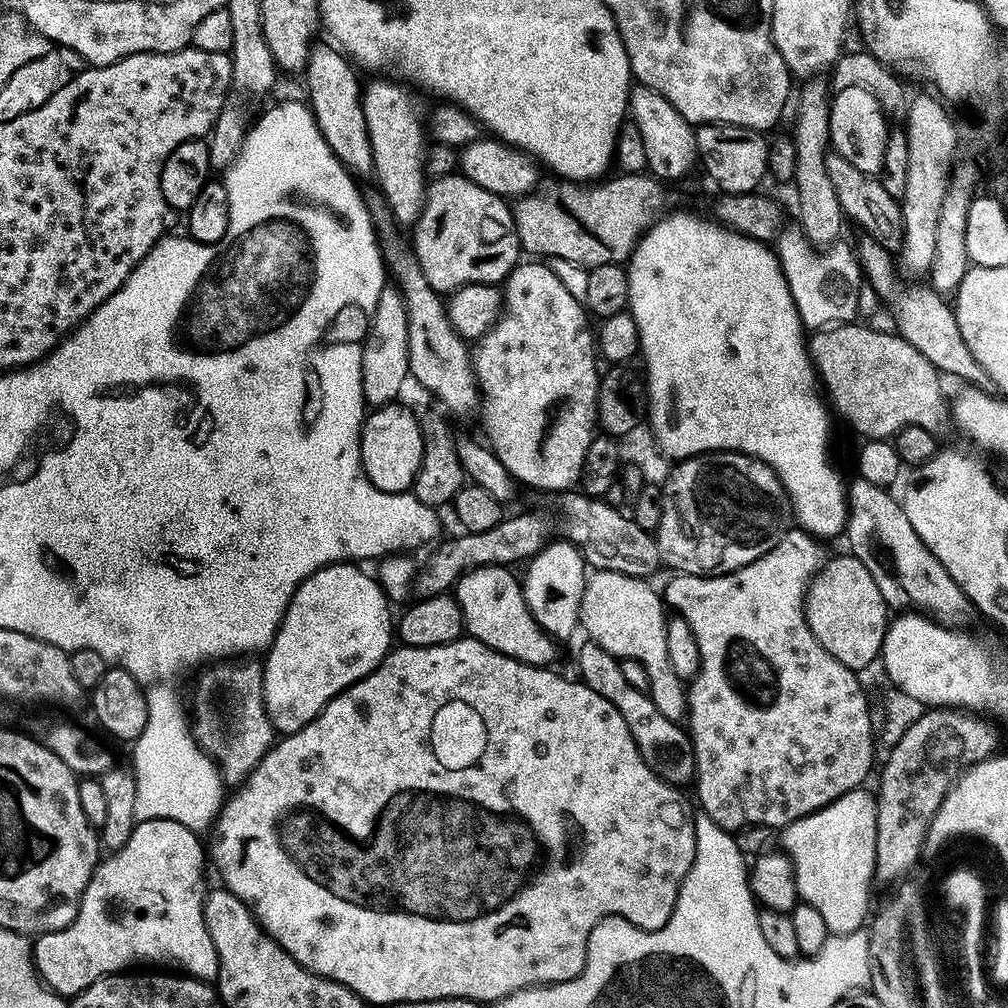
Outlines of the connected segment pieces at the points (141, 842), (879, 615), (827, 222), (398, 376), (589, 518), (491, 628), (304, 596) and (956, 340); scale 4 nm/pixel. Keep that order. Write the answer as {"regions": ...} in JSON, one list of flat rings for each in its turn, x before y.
{"regions":[[[142,820,132,829,132,833,126,840,126,844,120,849,105,855,92,871,90,882,86,886,84,896,80,899,78,914,74,922,70,922,62,930,54,930,49,936,42,935,35,937,32,950,32,959,36,966,36,974,43,980,46,987,52,989,57,996,71,998,86,990,90,982,94,982,99,976,110,976,117,972,131,969,133,966,164,966,169,964,169,969,179,970,181,973,194,976,197,980,212,982,216,979,218,970,218,954,214,950,214,942,210,942,210,934,206,930,204,921,204,898,206,887,204,888,204,860,206,864,206,848,200,845,201,837,197,833,190,831,182,822,173,820]],[[845,554,834,560,829,559,825,563,819,574,808,585,808,595,804,597,804,613,814,638,818,638,824,651,834,654,834,658,838,658,842,666,861,670,860,668,870,667,875,660,877,663,884,647,884,636,888,633,890,609,878,590,878,582,874,582,870,570,866,570,866,566,862,566,862,562,858,562,856,556]],[[808,82,804,89,800,92,800,97,795,97,794,108,796,104,796,132,794,131,794,139,796,142,796,149,798,150,798,170,796,171,796,178,794,187,798,192,798,220,799,227,801,227,807,238,813,245,819,248,825,248,835,243,841,236,842,222,844,223,843,210,841,204,838,202,838,196,834,191,834,184,830,180,830,174,826,170,826,162,830,155,830,110,832,105,830,103,830,91,824,84,812,84,816,82]],[[385,286,378,294,378,306,374,306,372,320,368,324,368,337,362,350,362,394,373,409,397,403,404,383,410,380,408,367,409,325,406,318,406,302,396,286]],[[569,490,559,493,556,497,556,510,560,516,560,532,559,535,571,541,580,549,584,556,585,563,595,571,605,571,612,573,622,573,630,577,638,577,647,579,661,567,660,551,658,550,655,537,648,533,637,523,634,523,630,516,624,515,616,510,609,501,599,497,588,496,580,490]],[[504,566,475,568,473,572,466,573,456,581,454,595,464,615,464,626,467,635,471,639,482,642,486,646,490,646,494,650,520,661,522,664,555,665,557,641,541,628,539,622,534,618,534,614,528,609,528,603,524,597,523,583,512,572,515,571]],[[356,562,327,564,326,567,319,568,314,574,310,574,304,579,304,581,296,587,296,593,290,598,290,606,286,610,283,622,280,623,280,629,276,631,276,636,267,649,266,655,263,657,265,660,262,660,264,670,264,705,266,706,266,714,270,718,272,727,277,733,287,734,302,730,302,726,309,724,338,693,345,692,351,684,358,682,363,676,370,675,370,673,382,663,385,656,388,655,390,649,393,647,394,616,392,620,391,610,393,611,393,609,390,607,388,595,381,590,380,581,376,579,371,571,363,572,360,568,363,567]],[[864,238,860,244,857,243,856,253,865,279,869,287,876,292,877,299,881,303,891,304,890,310,898,322,897,331,904,340,918,349,936,367,937,371,956,376,960,378,959,381,979,386,982,389,988,390,993,387,989,375,982,370,970,352,970,348,966,346,961,330,958,329,955,311,949,303,948,305,945,303,947,301,943,295,926,284,910,289,906,287,896,274,898,268,893,253,874,239]]]}

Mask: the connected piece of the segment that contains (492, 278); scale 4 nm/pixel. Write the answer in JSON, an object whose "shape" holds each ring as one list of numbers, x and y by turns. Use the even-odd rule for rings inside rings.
{"shape":[[462,174,437,176,427,185,420,217,411,232,412,253,426,281,439,294,454,293,467,284,499,285,522,260,520,239,505,197,474,186]]}

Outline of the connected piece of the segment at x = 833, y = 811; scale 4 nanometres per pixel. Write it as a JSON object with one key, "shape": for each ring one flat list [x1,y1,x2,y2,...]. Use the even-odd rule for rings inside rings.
{"shape":[[857,790,855,792,848,792,842,798,838,798,834,802,830,802,824,808,819,808,816,812,811,812,808,816,803,816,802,819,788,824,779,833,782,843,783,851,788,853,789,858,792,860,792,865,796,871,796,881,798,882,798,890,800,891,800,899,805,904,814,906,814,910,818,910,818,914,822,914,822,919,826,922,829,933,845,936,851,932,859,932,865,927,868,916,868,895,871,894,872,888,874,889,874,877,876,874,876,797,864,793,864,790]]}

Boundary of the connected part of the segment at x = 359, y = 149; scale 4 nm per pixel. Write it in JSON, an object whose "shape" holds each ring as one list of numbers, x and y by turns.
{"shape":[[316,42,308,50,308,64,302,73,304,84,308,87,306,100,322,138,349,173,371,173,372,147,366,126,362,83,356,77,357,69,350,63,349,57,339,47,328,44]]}

